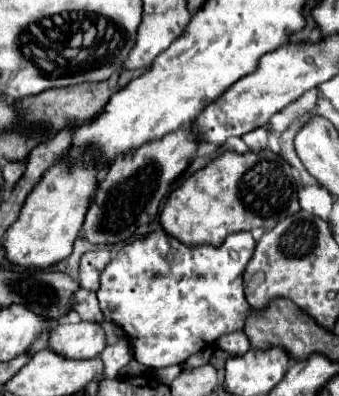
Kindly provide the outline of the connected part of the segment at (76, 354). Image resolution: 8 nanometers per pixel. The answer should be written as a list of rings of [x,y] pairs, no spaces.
[[[96,322],[60,324],[56,330],[50,332],[48,348],[66,358],[76,360],[96,358],[106,348],[106,332],[102,324]]]

